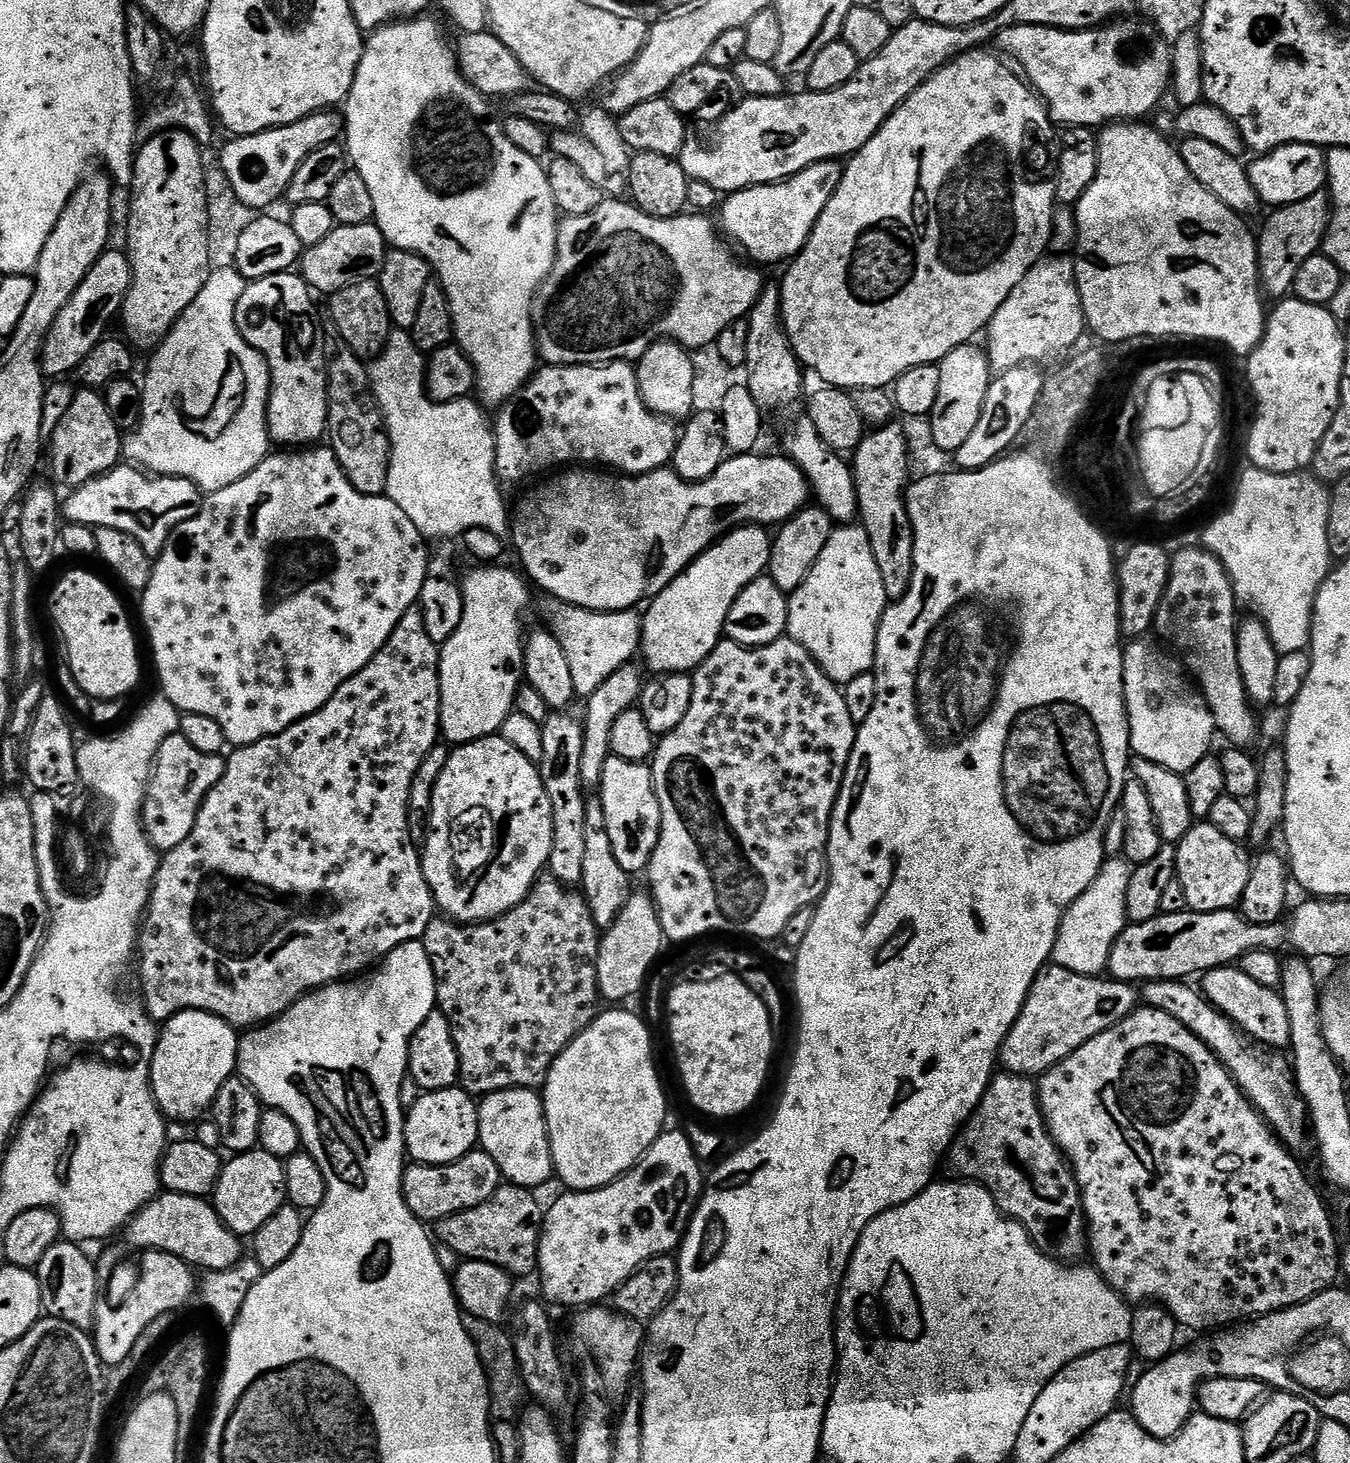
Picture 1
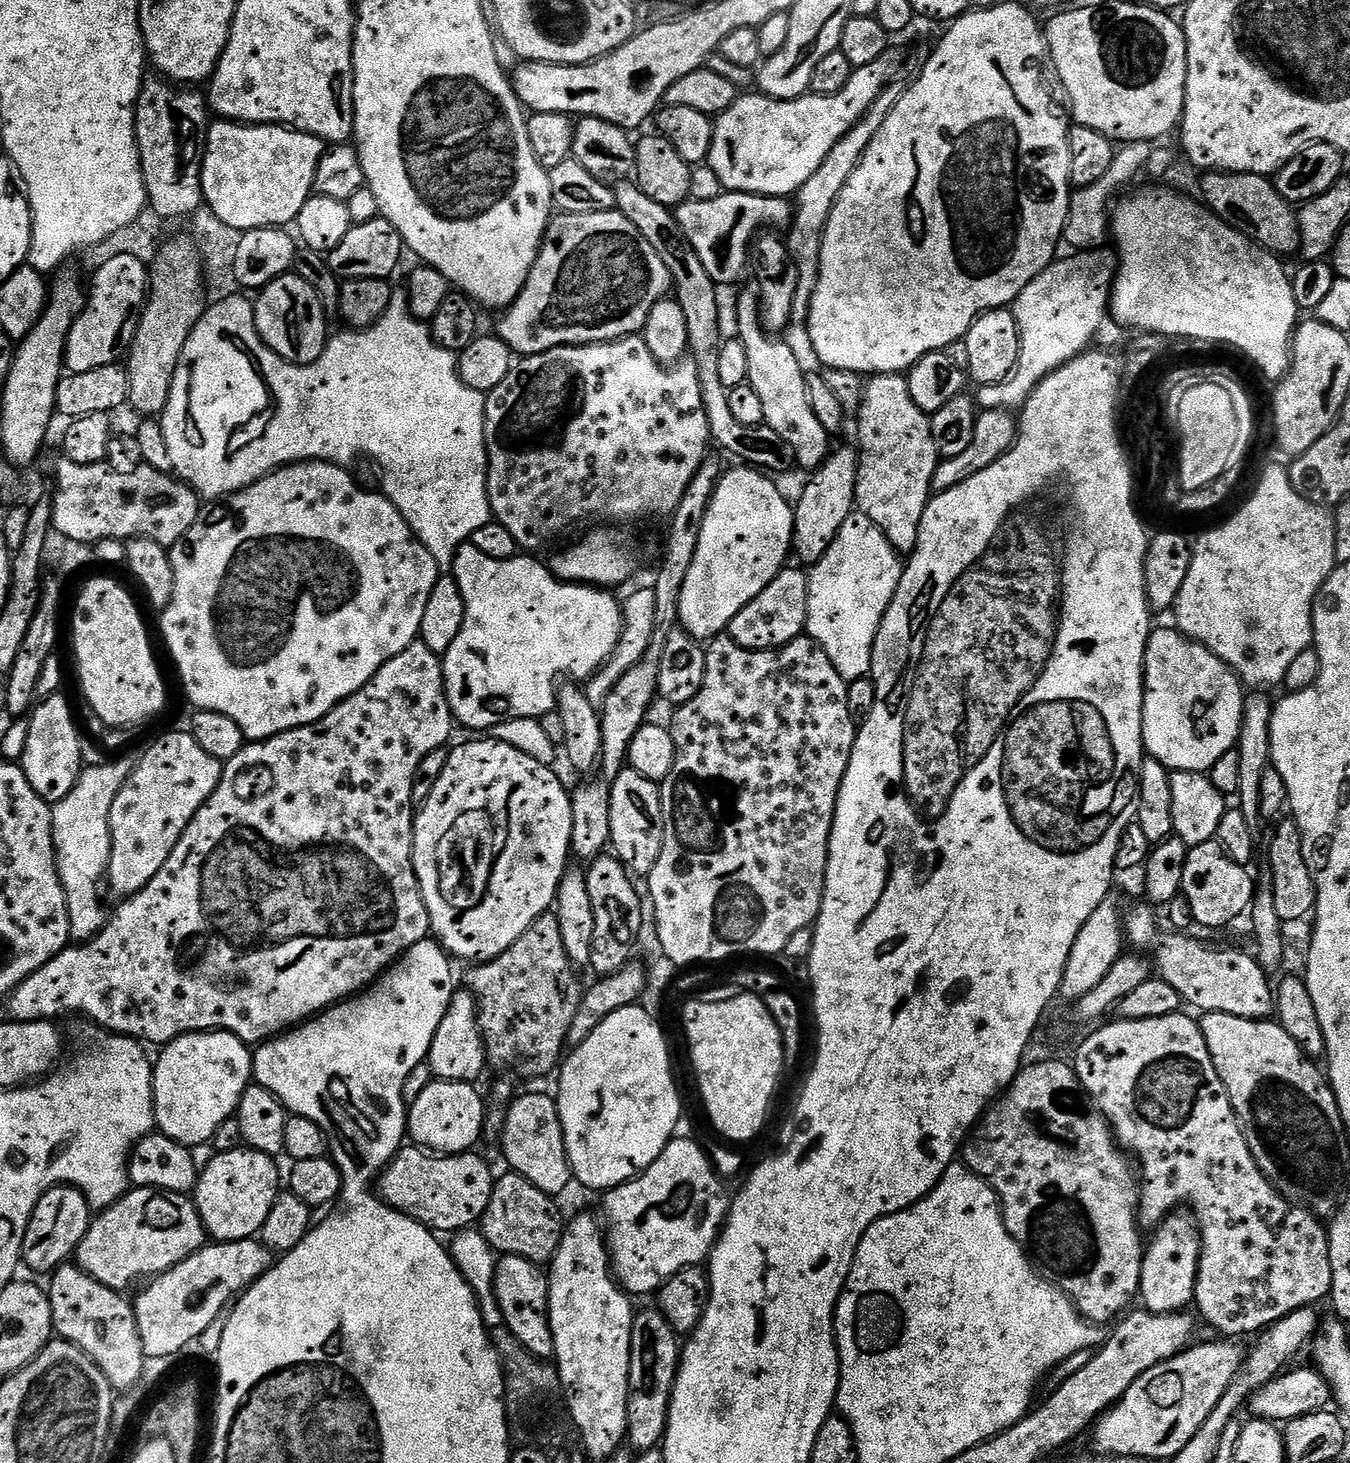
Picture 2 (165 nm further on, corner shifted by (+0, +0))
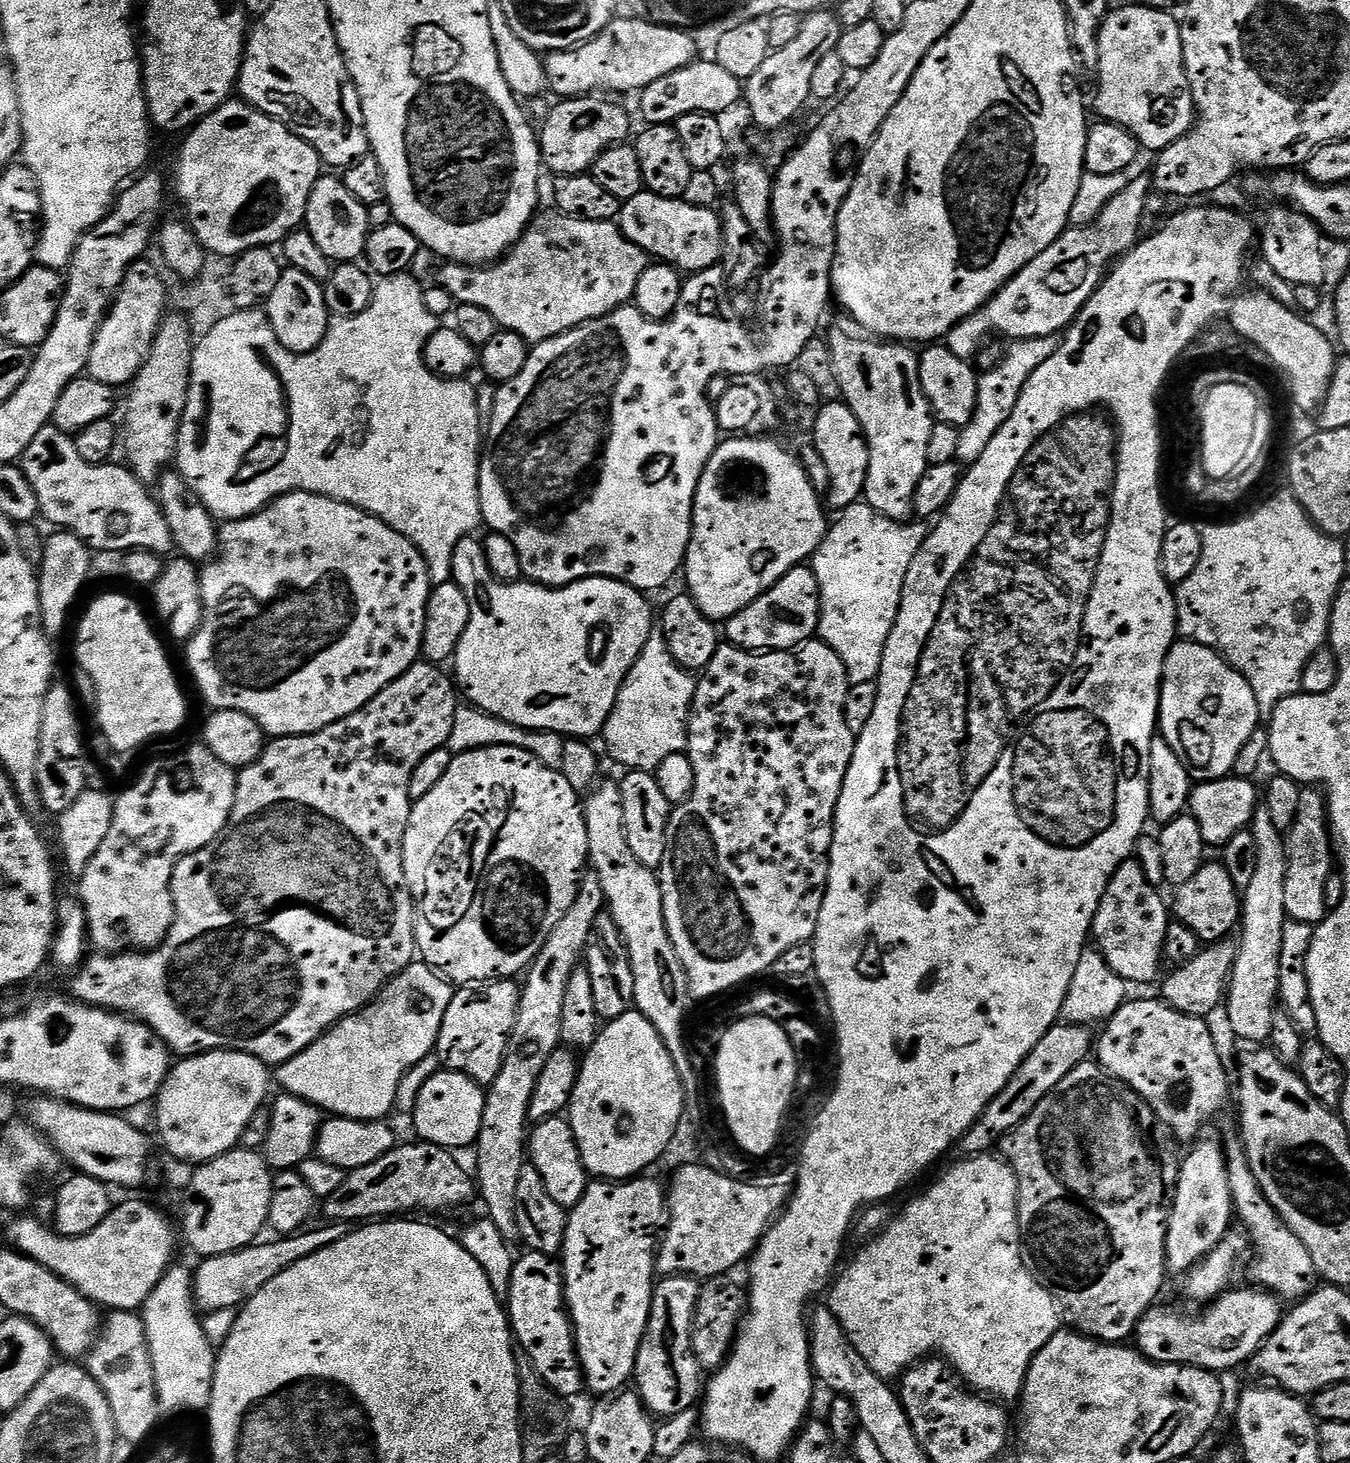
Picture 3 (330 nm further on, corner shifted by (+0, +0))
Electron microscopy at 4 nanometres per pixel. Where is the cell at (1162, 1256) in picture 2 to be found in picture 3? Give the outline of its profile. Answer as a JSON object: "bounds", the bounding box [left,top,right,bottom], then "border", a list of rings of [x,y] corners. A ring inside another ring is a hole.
{"bounds":[1166,1139,1234,1273],"border":[[[1197,1139],[1189,1147],[1193,1148],[1189,1150],[1188,1156],[1186,1152],[1180,1161],[1180,1177],[1176,1183],[1176,1194],[1172,1197],[1172,1211],[1168,1213],[1166,1262],[1169,1273],[1191,1272],[1224,1241],[1234,1224],[1225,1145],[1216,1140],[1204,1139]]]}

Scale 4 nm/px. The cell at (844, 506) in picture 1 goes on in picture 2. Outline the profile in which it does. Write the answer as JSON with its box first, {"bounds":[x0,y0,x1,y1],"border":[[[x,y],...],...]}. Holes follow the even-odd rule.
{"bounds":[736,283,830,470],"border":[[[755,283],[748,284],[736,300],[736,328],[740,331],[740,344],[744,347],[744,364],[748,367],[746,383],[762,401],[764,424],[790,442],[794,458],[802,469],[815,470],[824,463],[830,451],[830,434],[818,422],[814,406],[810,406],[806,368],[800,365],[796,352],[764,327],[760,318],[760,290]]]}

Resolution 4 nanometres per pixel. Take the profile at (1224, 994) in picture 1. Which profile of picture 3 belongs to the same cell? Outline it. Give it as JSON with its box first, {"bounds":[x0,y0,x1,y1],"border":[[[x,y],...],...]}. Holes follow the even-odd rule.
{"bounds":[1091,858,1169,985],"border":[[[1129,858],[1118,866],[1106,886],[1106,894],[1102,894],[1098,914],[1094,914],[1091,939],[1106,958],[1110,970],[1129,985],[1155,985],[1162,976],[1160,964],[1164,960],[1164,939],[1169,923],[1169,905],[1168,908],[1164,905],[1159,890],[1148,881],[1143,866],[1136,858]]]}

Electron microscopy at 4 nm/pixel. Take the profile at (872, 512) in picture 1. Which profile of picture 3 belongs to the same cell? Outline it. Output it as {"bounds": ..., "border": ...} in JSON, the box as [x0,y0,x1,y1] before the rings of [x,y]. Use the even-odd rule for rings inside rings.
{"bounds":[826,332,934,522],"border":[[[836,332],[826,340],[832,351],[833,372],[841,388],[843,403],[852,407],[868,440],[870,470],[866,474],[863,499],[878,514],[891,520],[908,522],[914,516],[912,503],[914,494],[918,490],[918,482],[922,482],[922,478],[930,472],[928,451],[934,427],[934,413],[922,390],[919,355],[904,342],[881,342],[876,338],[864,339],[868,340],[859,340],[856,336]]]}

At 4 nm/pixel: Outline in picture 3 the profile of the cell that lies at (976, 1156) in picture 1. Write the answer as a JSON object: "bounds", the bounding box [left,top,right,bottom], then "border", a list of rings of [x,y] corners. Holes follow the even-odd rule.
{"bounds":[998,1062,1182,1344],"border":[[[1085,1062],[1074,1066],[1074,1070],[1070,1070],[1070,1074],[1066,1074],[1066,1078],[1062,1078],[1062,1082],[1058,1082],[1058,1086],[1054,1086],[1054,1090],[1050,1094],[1046,1094],[1046,1098],[1042,1098],[1042,1102],[1038,1102],[1038,1106],[1034,1106],[1034,1110],[1029,1116],[1021,1122],[1020,1125],[1007,1136],[1003,1137],[999,1141],[998,1148],[1002,1153],[1003,1159],[1007,1160],[1008,1165],[1014,1170],[1016,1175],[1016,1181],[1020,1187],[1020,1238],[1022,1241],[1022,1251],[1024,1254],[1024,1264],[1028,1267],[1028,1273],[1032,1275],[1035,1280],[1044,1285],[1045,1288],[1051,1292],[1052,1297],[1055,1298],[1057,1305],[1062,1313],[1063,1319],[1068,1320],[1075,1331],[1094,1340],[1102,1340],[1110,1344],[1118,1344],[1128,1339],[1135,1333],[1136,1323],[1141,1320],[1148,1309],[1153,1307],[1157,1303],[1156,1300],[1160,1296],[1160,1291],[1164,1288],[1164,1276],[1166,1277],[1166,1269],[1168,1263],[1166,1262],[1166,1234],[1168,1233],[1168,1213],[1172,1211],[1172,1197],[1176,1194],[1176,1183],[1180,1177],[1180,1161],[1182,1159],[1181,1153],[1176,1153],[1176,1147],[1178,1147],[1177,1141],[1174,1139],[1171,1132],[1168,1131],[1168,1127],[1160,1123],[1160,1120],[1154,1114],[1154,1110],[1148,1105],[1148,1103],[1130,1087],[1129,1084],[1124,1084],[1121,1080],[1115,1080],[1105,1068],[1101,1068],[1099,1063]]]}

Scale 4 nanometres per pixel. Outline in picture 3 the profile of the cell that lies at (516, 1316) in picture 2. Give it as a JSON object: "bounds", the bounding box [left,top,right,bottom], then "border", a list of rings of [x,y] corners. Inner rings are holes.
{"bounds":[506,1251,585,1398],"border":[[[525,1251],[525,1256],[515,1261],[513,1274],[509,1282],[509,1292],[506,1299],[508,1323],[512,1330],[519,1351],[528,1355],[532,1368],[544,1379],[543,1387],[549,1392],[555,1392],[561,1398],[576,1396],[585,1391],[584,1372],[580,1369],[580,1359],[576,1357],[576,1334],[572,1331],[572,1318],[568,1315],[564,1298],[564,1269],[559,1259],[547,1256],[541,1252]]]}

